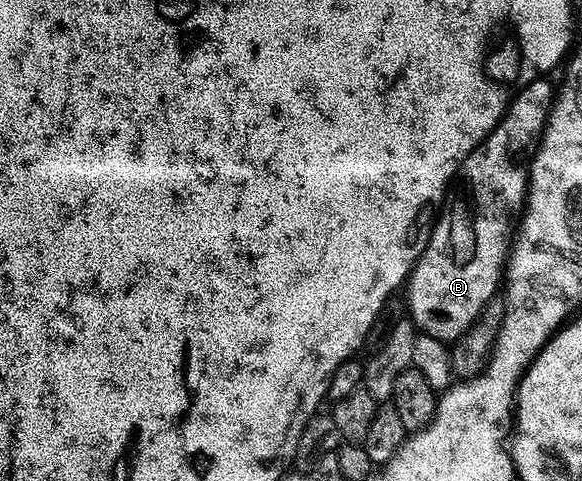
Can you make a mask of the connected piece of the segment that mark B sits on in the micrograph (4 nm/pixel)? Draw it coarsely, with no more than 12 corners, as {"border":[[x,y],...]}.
{"border":[[523,83],[466,156],[406,282],[452,344],[501,289],[554,86]]}

